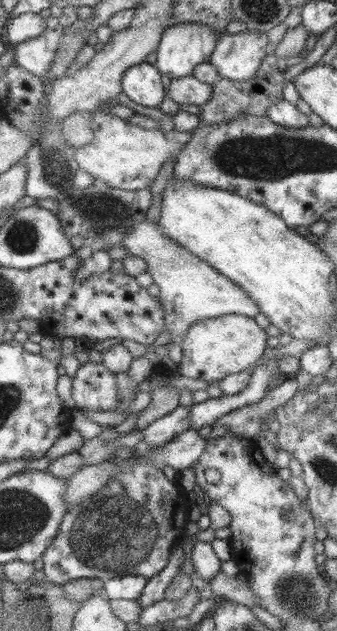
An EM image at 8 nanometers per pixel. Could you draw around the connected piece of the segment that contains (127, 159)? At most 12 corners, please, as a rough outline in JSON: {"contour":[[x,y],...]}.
{"contour":[[95,110],[79,170],[125,191],[149,189],[194,132],[143,130]]}

